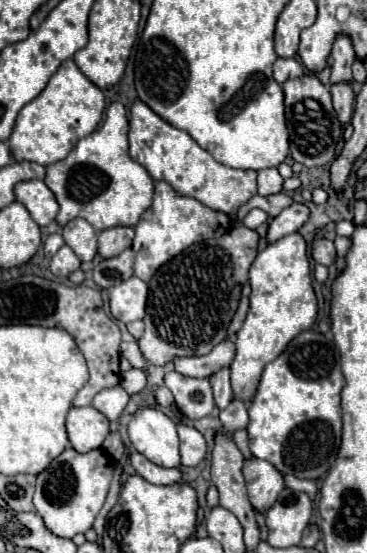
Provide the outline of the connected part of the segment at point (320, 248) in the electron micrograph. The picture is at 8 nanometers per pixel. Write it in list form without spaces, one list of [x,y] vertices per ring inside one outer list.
[[[320,239],[320,241],[314,241],[312,255],[314,255],[316,263],[322,263],[322,265],[330,267],[334,263],[334,259],[336,259],[336,247],[328,239]]]

